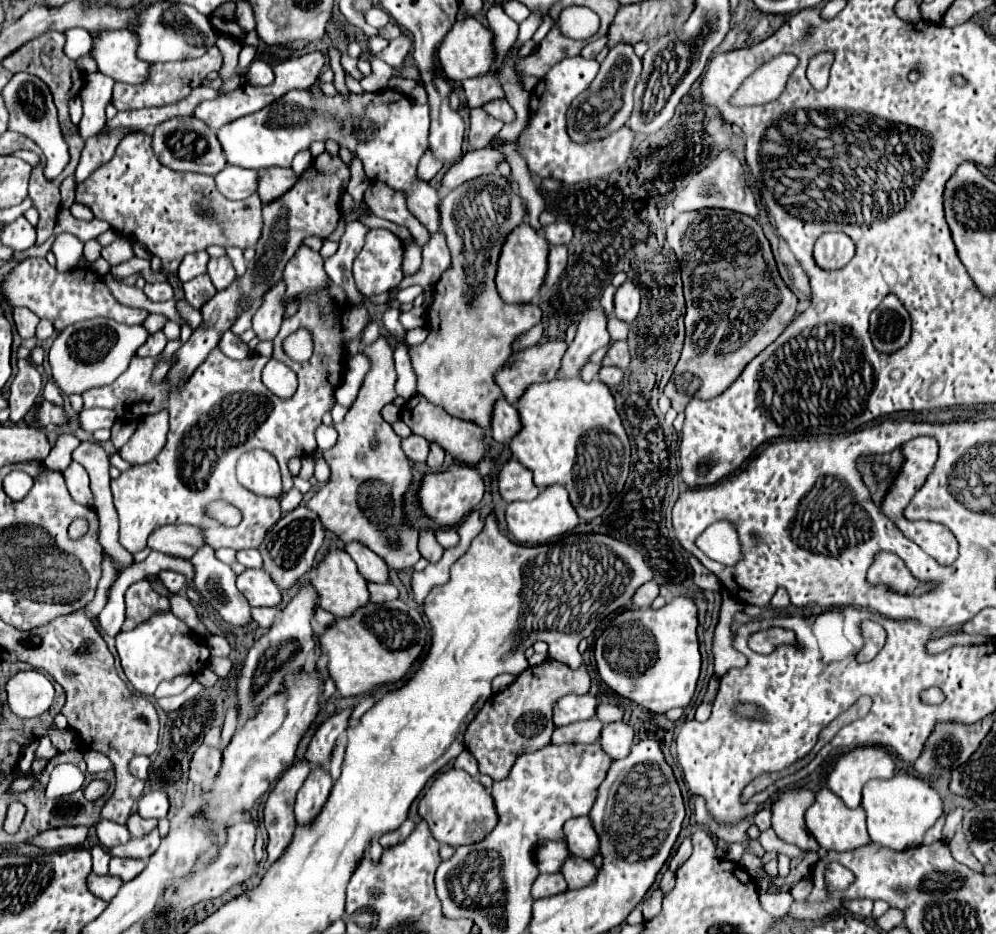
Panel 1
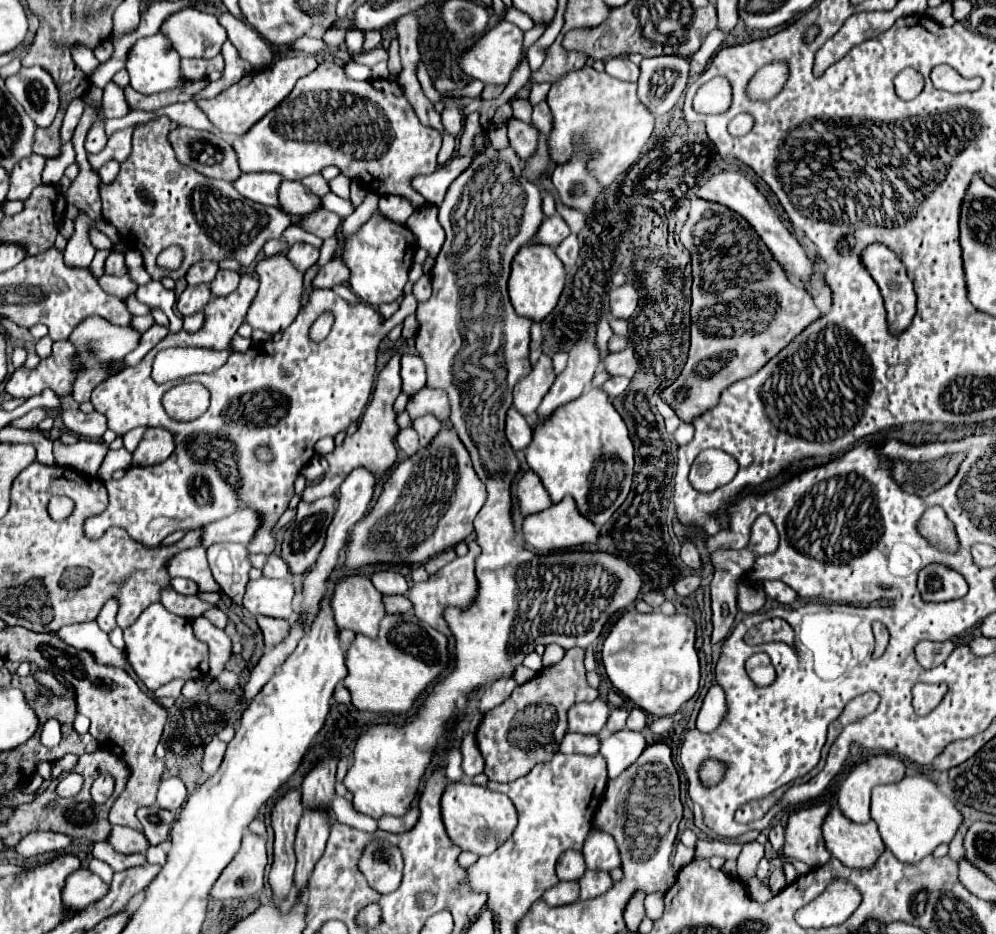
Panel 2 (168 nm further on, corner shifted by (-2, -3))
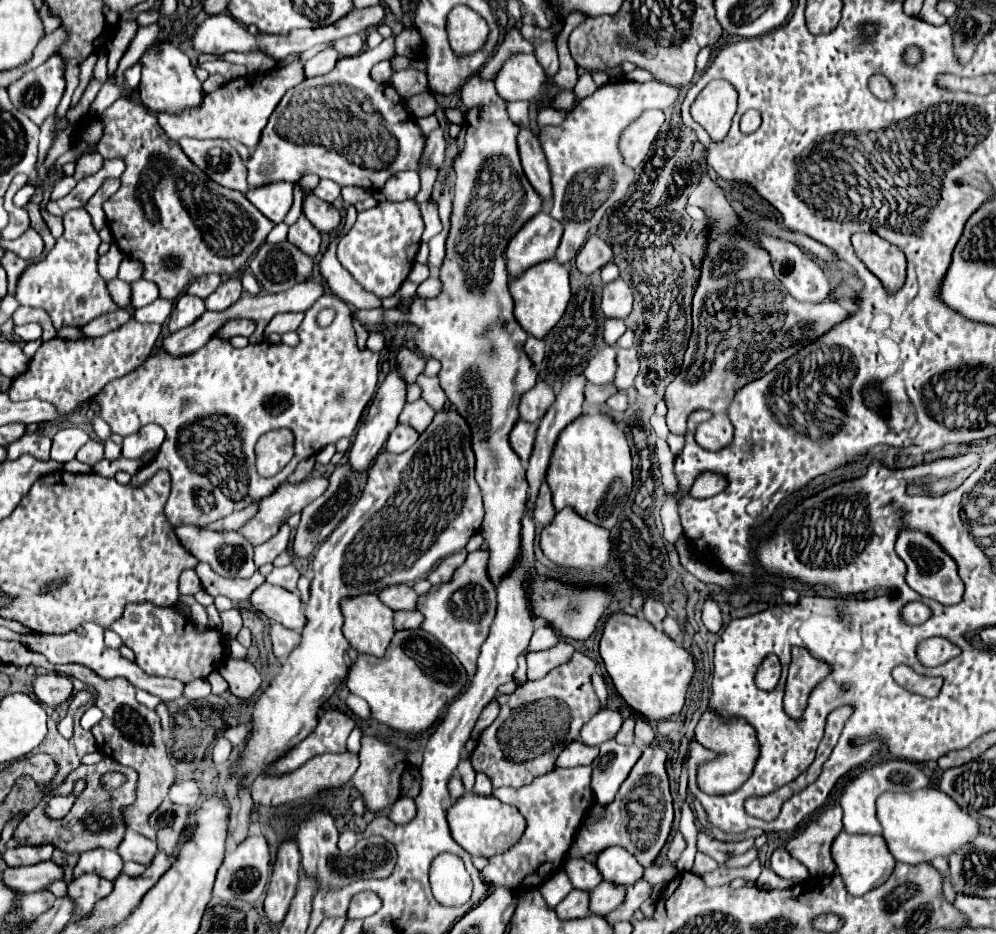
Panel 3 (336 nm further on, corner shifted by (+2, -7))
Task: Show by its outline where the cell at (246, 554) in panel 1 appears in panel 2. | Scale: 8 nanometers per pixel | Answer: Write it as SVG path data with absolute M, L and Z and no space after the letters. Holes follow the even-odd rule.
M269 554L261 572L267 578L289 578L291 576L291 574L287 574L287 564L283 564L283 560L277 554Z

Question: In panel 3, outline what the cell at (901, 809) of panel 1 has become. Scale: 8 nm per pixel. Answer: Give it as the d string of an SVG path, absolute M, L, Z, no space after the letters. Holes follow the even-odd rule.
M939 788L919 790L919 792L885 792L877 800L877 818L883 826L883 838L889 846L889 852L897 862L921 864L931 862L937 856L951 856L963 846L971 844L979 834L979 820L963 812L945 792Z

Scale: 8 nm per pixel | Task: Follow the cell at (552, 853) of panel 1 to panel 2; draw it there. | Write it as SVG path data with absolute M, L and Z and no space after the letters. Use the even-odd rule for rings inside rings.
M565 850L557 860L557 878L559 880L579 880L579 874L583 874L583 854L577 850Z

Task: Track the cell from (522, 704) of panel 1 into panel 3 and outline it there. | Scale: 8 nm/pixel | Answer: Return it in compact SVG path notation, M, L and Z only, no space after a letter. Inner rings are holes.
M575 652L567 664L551 670L545 678L529 680L513 694L497 696L495 700L499 702L501 712L481 734L473 752L473 768L487 774L493 788L521 788L531 784L537 776L551 772L559 752L577 740L583 724L601 710L591 684L593 672L595 662L581 652Z

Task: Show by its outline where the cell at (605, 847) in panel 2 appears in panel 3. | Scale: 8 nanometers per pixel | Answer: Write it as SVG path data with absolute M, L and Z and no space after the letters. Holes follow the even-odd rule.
M613 846L603 850L597 856L597 868L603 874L603 880L613 882L613 884L621 884L621 886L629 886L635 884L643 878L643 866L635 860L635 856L631 856L627 850Z

